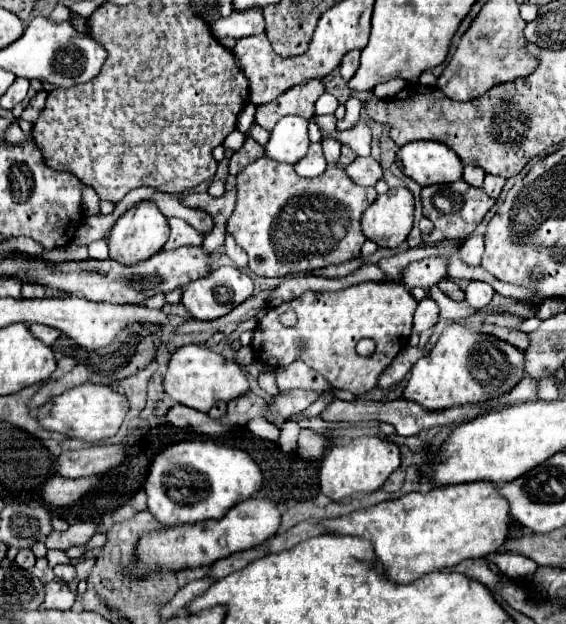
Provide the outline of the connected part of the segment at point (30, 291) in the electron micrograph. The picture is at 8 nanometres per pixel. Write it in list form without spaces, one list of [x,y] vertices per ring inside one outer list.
[[[24,282],[22,284],[22,296],[24,298],[50,298],[50,296],[62,296],[58,290],[44,290],[44,286],[34,286]]]

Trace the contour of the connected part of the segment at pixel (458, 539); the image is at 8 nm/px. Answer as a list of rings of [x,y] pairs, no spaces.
[[[480,480],[480,482],[470,482],[470,484],[452,484],[452,486],[432,488],[426,494],[412,492],[412,494],[406,494],[398,500],[388,500],[388,502],[376,504],[372,508],[356,510],[348,516],[340,516],[334,520],[320,520],[320,522],[336,534],[362,536],[362,538],[372,540],[374,548],[376,548],[376,556],[386,568],[386,576],[392,582],[408,584],[408,582],[414,582],[416,578],[420,578],[428,572],[452,568],[462,560],[482,558],[490,552],[496,552],[508,536],[510,520],[512,520],[510,506],[508,506],[506,498],[500,494],[498,484]]]

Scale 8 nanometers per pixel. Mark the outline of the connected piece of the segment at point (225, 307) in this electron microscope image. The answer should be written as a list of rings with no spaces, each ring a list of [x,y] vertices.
[[[222,266],[222,268],[214,270],[210,276],[194,280],[188,286],[184,286],[182,304],[190,312],[192,318],[196,318],[196,320],[214,320],[214,318],[226,316],[238,304],[248,300],[252,296],[252,290],[254,290],[252,278],[244,270],[238,270],[234,266],[232,268],[230,266]]]

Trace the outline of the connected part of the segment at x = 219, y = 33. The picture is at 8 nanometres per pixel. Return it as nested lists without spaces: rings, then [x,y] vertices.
[[[232,10],[232,14],[228,18],[218,18],[212,24],[212,32],[220,40],[226,36],[246,38],[250,34],[260,34],[260,32],[264,32],[262,10],[246,10],[246,12]]]

